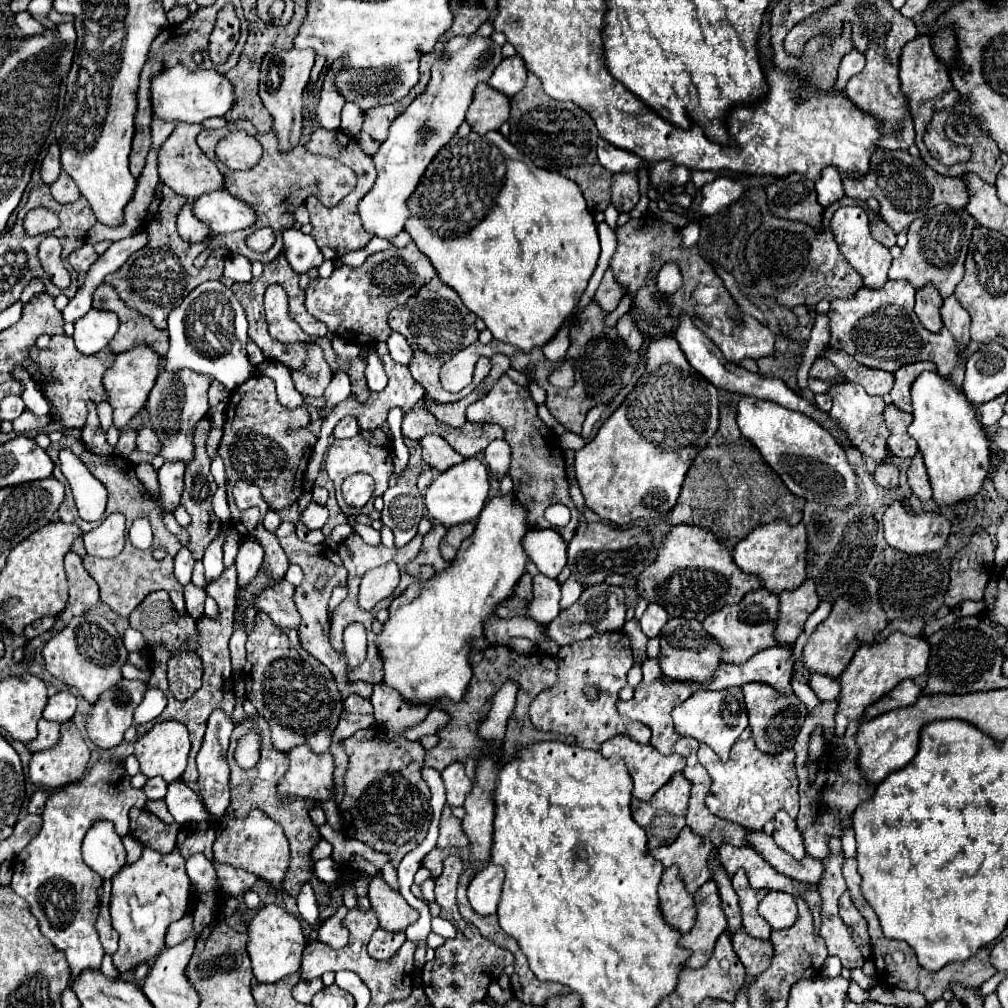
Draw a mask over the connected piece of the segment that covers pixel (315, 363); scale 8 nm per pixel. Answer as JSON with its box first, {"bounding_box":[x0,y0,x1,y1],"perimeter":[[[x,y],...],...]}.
{"bounding_box":[292,344,332,396],"perimeter":[[[318,344],[308,346],[308,358],[304,362],[304,368],[292,372],[292,380],[296,384],[296,390],[304,396],[322,396],[326,386],[332,380],[332,370],[328,362],[324,360],[324,352]]]}

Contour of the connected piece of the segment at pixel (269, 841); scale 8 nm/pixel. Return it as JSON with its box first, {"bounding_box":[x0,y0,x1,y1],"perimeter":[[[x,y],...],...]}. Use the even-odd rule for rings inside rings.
{"bounding_box":[214,810,290,888],"perimeter":[[[252,810],[246,818],[232,820],[228,816],[220,818],[214,824],[216,830],[216,842],[214,842],[214,860],[222,864],[230,864],[234,868],[242,868],[246,872],[256,874],[258,878],[268,880],[274,888],[280,888],[280,882],[288,870],[290,862],[290,850],[288,840],[284,836],[284,830],[280,824],[276,824],[270,816],[266,816],[262,810]]]}

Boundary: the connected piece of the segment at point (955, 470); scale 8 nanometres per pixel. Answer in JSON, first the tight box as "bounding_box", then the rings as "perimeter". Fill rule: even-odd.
{"bounding_box":[908,372,990,506],"perimeter":[[[924,372],[914,380],[912,402],[914,420],[908,426],[908,434],[918,442],[918,448],[924,454],[936,504],[946,506],[974,496],[990,466],[990,442],[984,436],[986,432],[978,420],[976,408],[962,388],[958,390],[938,372]]]}

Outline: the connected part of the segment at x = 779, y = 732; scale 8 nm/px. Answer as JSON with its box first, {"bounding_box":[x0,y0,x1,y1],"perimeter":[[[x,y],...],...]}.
{"bounding_box":[742,682,808,754],"perimeter":[[[748,682],[742,686],[742,690],[744,690],[744,704],[750,718],[752,740],[756,742],[756,746],[768,754],[776,754],[784,748],[792,748],[800,732],[800,726],[804,724],[804,718],[808,714],[806,704],[800,702],[794,692],[782,694],[776,688],[762,682]]]}

